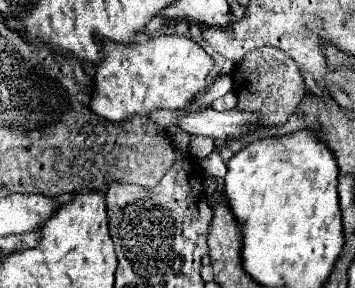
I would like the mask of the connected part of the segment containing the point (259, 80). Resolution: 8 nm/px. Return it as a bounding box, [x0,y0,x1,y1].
[232,47,306,127]

